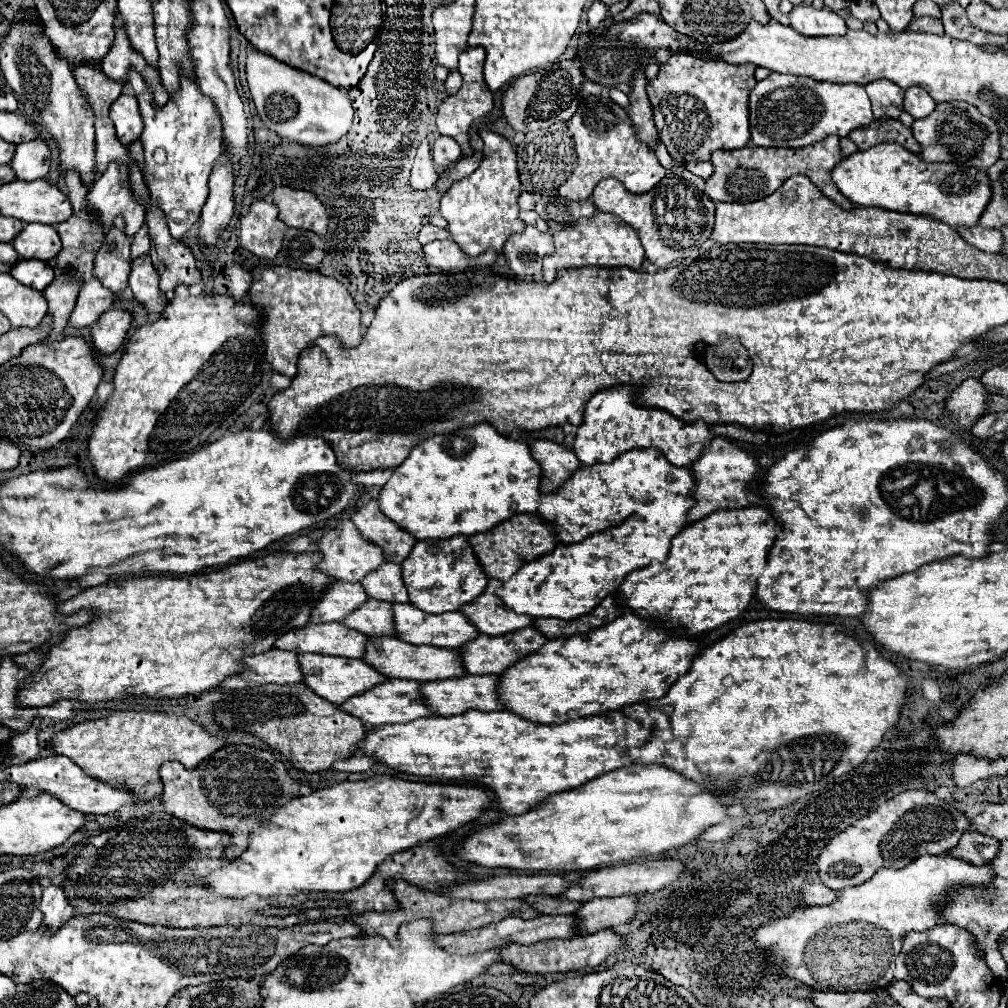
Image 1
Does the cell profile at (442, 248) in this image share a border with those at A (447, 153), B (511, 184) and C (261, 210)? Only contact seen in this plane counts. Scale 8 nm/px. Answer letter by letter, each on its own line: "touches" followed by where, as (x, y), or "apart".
A: apart
B: touches (469, 254)
C: apart

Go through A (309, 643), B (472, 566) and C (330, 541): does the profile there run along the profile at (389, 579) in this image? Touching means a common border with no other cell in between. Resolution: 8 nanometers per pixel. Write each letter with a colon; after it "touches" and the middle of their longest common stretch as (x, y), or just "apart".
A: apart
B: touches (404, 583)
C: touches (374, 570)

